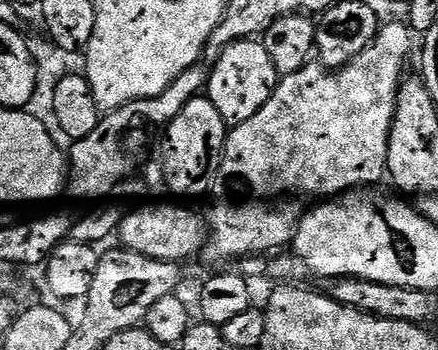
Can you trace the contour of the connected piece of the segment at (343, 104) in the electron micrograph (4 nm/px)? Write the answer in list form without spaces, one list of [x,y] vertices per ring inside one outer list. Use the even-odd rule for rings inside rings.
[[[401,22],[401,24],[385,24],[382,23],[380,25],[379,31],[377,33],[376,38],[368,44],[363,50],[363,54],[359,54],[356,58],[354,58],[349,64],[344,64],[343,67],[330,70],[320,63],[310,62],[305,65],[304,68],[298,70],[298,72],[293,72],[290,76],[281,76],[277,81],[277,88],[271,94],[271,98],[267,98],[267,102],[263,106],[263,110],[259,110],[254,116],[251,118],[247,118],[247,122],[243,122],[242,124],[236,125],[226,135],[225,137],[225,150],[221,153],[221,165],[217,168],[217,175],[213,177],[213,183],[211,185],[211,197],[213,196],[213,209],[210,212],[207,212],[207,228],[208,228],[208,236],[207,236],[207,253],[209,252],[209,256],[213,260],[229,260],[232,256],[237,256],[236,258],[244,258],[246,256],[256,256],[258,254],[269,254],[274,250],[281,250],[281,248],[290,243],[292,241],[293,236],[297,233],[297,224],[300,223],[301,219],[305,217],[306,212],[309,211],[310,207],[316,205],[318,201],[322,198],[337,198],[340,197],[341,193],[348,192],[350,190],[356,190],[362,186],[377,186],[380,185],[380,180],[383,181],[387,176],[387,169],[389,167],[389,163],[387,162],[387,150],[389,149],[389,135],[391,134],[391,130],[393,129],[393,115],[395,114],[395,110],[397,109],[397,93],[403,83],[403,77],[406,75],[405,72],[405,63],[409,60],[409,55],[413,52],[413,39],[415,39],[414,33],[411,31],[408,23]]]

